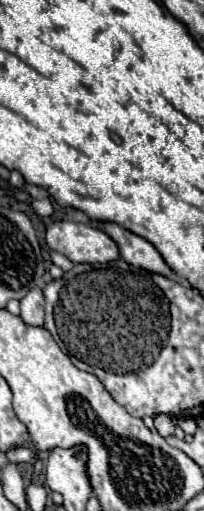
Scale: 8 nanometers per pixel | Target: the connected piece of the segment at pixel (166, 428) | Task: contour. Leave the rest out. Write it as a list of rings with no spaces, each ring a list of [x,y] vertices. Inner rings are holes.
[[[158,414],[158,416],[154,416],[154,426],[156,426],[156,430],[166,438],[166,436],[174,434],[176,418],[174,418],[174,416],[168,416],[168,414]]]

